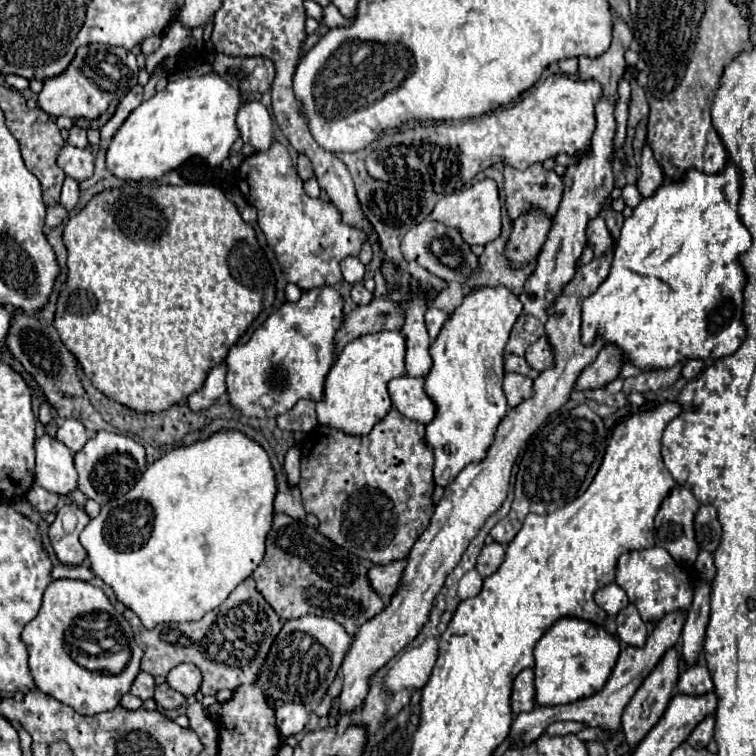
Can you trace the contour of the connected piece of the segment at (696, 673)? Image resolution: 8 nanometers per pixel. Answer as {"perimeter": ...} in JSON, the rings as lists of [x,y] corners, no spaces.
{"perimeter":[[[700,665],[686,669],[678,679],[678,691],[684,695],[704,695],[714,691],[714,683],[710,679],[708,669]]]}

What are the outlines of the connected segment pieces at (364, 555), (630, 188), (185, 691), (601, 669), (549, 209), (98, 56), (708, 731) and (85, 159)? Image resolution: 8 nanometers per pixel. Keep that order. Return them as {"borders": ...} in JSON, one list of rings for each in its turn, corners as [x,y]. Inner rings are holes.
{"borders":[[[[390,409],[388,415],[378,421],[374,425],[374,429],[364,435],[364,437],[354,437],[354,435],[346,435],[342,431],[336,431],[336,429],[330,429],[330,427],[316,427],[312,429],[304,441],[302,441],[302,475],[300,475],[300,493],[302,493],[302,503],[304,503],[304,509],[306,513],[312,513],[318,523],[320,523],[320,531],[332,539],[336,545],[348,549],[350,553],[354,553],[356,557],[360,559],[368,559],[372,563],[378,563],[378,565],[386,565],[386,563],[392,563],[392,561],[400,561],[400,559],[406,559],[408,557],[408,551],[412,549],[412,545],[416,543],[416,539],[422,535],[422,531],[428,527],[430,523],[430,517],[434,513],[434,503],[432,503],[432,493],[434,493],[434,481],[432,481],[432,463],[434,463],[434,455],[430,451],[430,447],[422,441],[424,439],[424,425],[422,423],[416,423],[416,421],[410,421],[408,417],[400,415],[400,411],[396,409]]],[[[626,185],[622,189],[622,197],[624,197],[626,205],[630,205],[630,207],[636,207],[643,199],[642,195],[638,193],[638,187],[636,185]]],[[[180,663],[170,669],[166,683],[184,697],[192,697],[200,689],[200,671],[196,671],[196,665]]],[[[558,619],[534,647],[534,703],[554,707],[590,697],[604,687],[616,665],[620,643],[604,627],[582,619]]],[[[534,163],[526,171],[506,165],[504,169],[504,193],[506,211],[514,223],[520,215],[532,209],[544,211],[546,217],[554,219],[562,201],[564,183],[554,169],[544,169],[542,163]]],[[[86,45],[76,51],[74,61],[68,65],[68,69],[52,79],[44,81],[42,91],[38,93],[38,107],[48,113],[50,117],[86,117],[96,119],[100,113],[108,109],[108,105],[122,97],[128,89],[132,89],[138,81],[138,65],[136,55],[130,51],[124,51],[122,47],[108,47],[108,45]],[[100,63],[114,65],[118,69],[118,79],[106,75],[100,67]]],[[[708,715],[708,717],[702,719],[702,721],[696,725],[696,729],[690,733],[688,743],[690,743],[692,747],[696,747],[696,749],[704,749],[704,747],[710,743],[712,735],[714,735],[714,717]]],[[[64,145],[58,155],[58,167],[76,181],[84,181],[94,171],[94,157],[88,149],[78,149],[72,145]]]]}

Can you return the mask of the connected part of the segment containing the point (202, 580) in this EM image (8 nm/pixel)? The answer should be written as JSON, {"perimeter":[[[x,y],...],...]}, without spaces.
{"perimeter":[[[220,431],[216,435],[212,435],[206,441],[198,441],[194,445],[188,447],[178,447],[170,453],[166,453],[164,457],[160,457],[156,463],[148,465],[148,469],[144,471],[142,479],[120,499],[114,499],[112,503],[106,503],[100,511],[98,517],[94,517],[86,529],[80,533],[80,543],[84,545],[92,571],[114,589],[116,599],[120,603],[124,603],[128,609],[132,609],[142,625],[146,629],[154,629],[158,623],[182,623],[182,621],[198,621],[202,619],[206,613],[214,611],[234,589],[238,583],[242,583],[246,577],[252,575],[252,571],[260,565],[260,559],[264,557],[264,543],[266,543],[266,535],[270,531],[270,523],[272,523],[272,509],[274,509],[274,495],[276,495],[276,479],[274,479],[274,471],[270,465],[270,459],[266,455],[266,451],[252,439],[248,439],[246,435],[238,433],[238,431]]]}

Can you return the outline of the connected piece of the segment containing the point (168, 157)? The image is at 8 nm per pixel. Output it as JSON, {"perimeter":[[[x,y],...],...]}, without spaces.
{"perimeter":[[[208,73],[200,77],[184,77],[178,81],[168,83],[168,87],[160,93],[156,93],[152,99],[142,101],[122,123],[122,127],[112,137],[112,143],[106,149],[106,167],[114,173],[118,179],[126,181],[154,181],[166,175],[168,171],[180,167],[186,159],[200,155],[210,165],[220,165],[228,153],[232,143],[238,137],[236,127],[236,111],[242,103],[242,93],[224,83],[220,75]]]}

